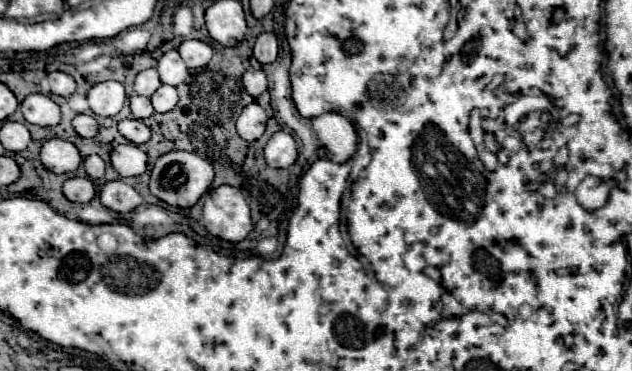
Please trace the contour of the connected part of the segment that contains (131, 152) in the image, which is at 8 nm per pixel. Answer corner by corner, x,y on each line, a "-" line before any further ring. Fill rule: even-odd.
120,144
112,150
110,160
120,176
140,176
146,172
148,156
134,144

